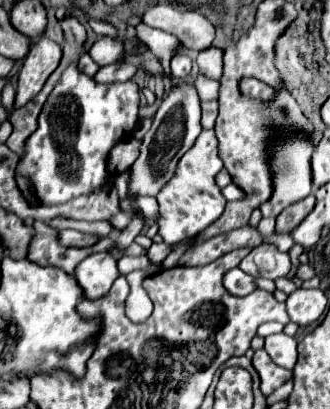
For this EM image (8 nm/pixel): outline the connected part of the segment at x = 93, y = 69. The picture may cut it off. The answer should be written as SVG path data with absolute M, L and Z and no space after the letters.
M85 52L81 58L79 58L79 66L81 66L81 72L85 72L85 74L89 74L91 78L97 74L97 70L99 70L99 64L95 64L93 62L93 58Z

